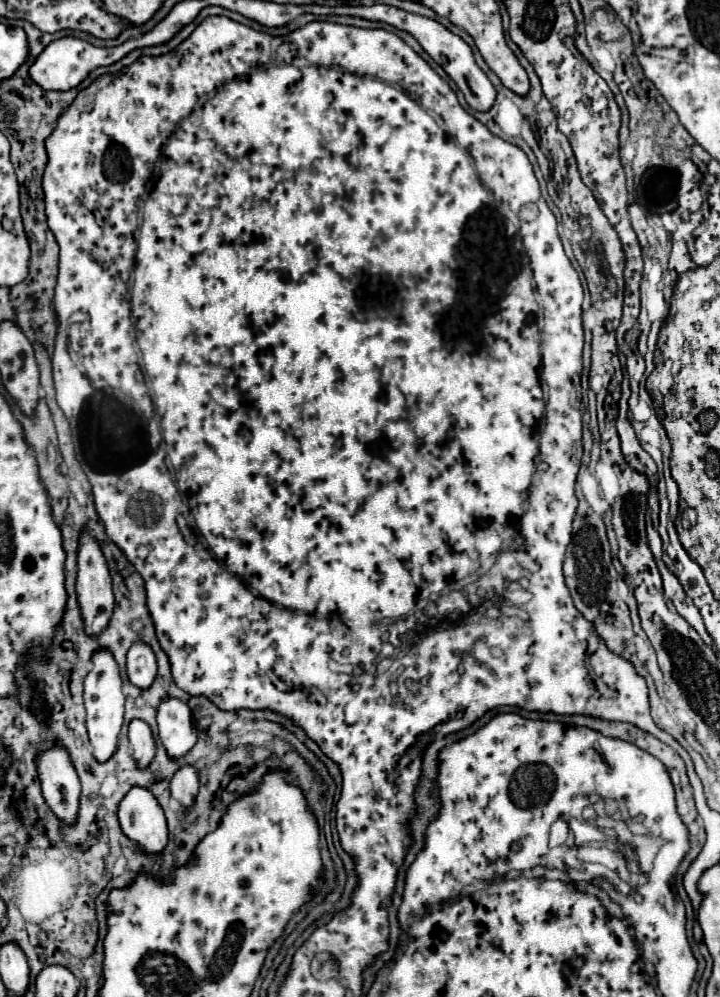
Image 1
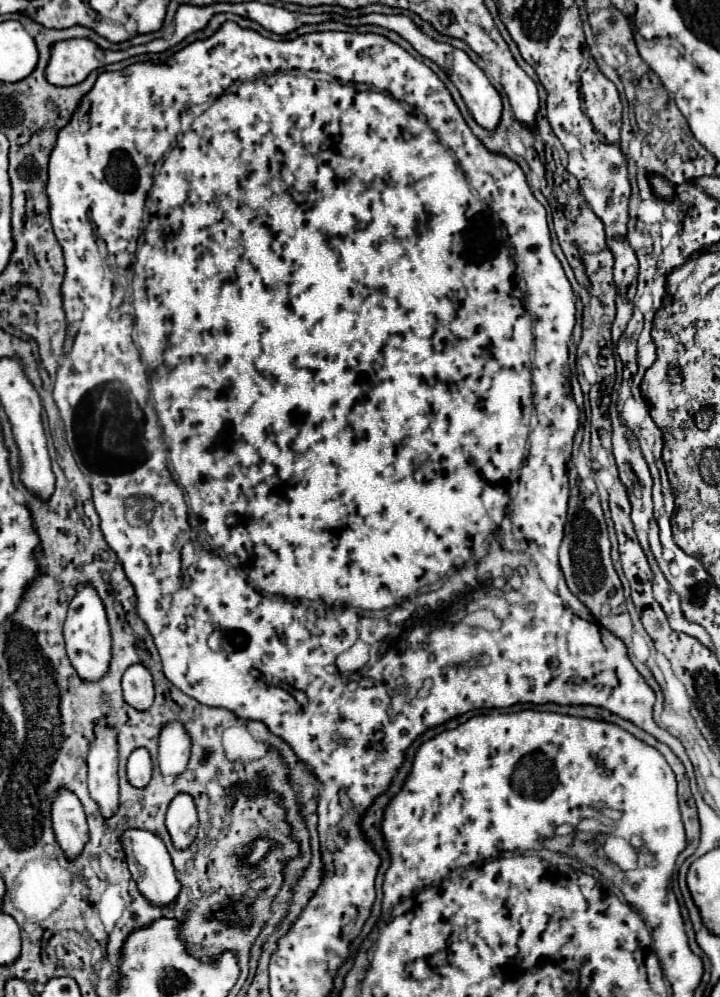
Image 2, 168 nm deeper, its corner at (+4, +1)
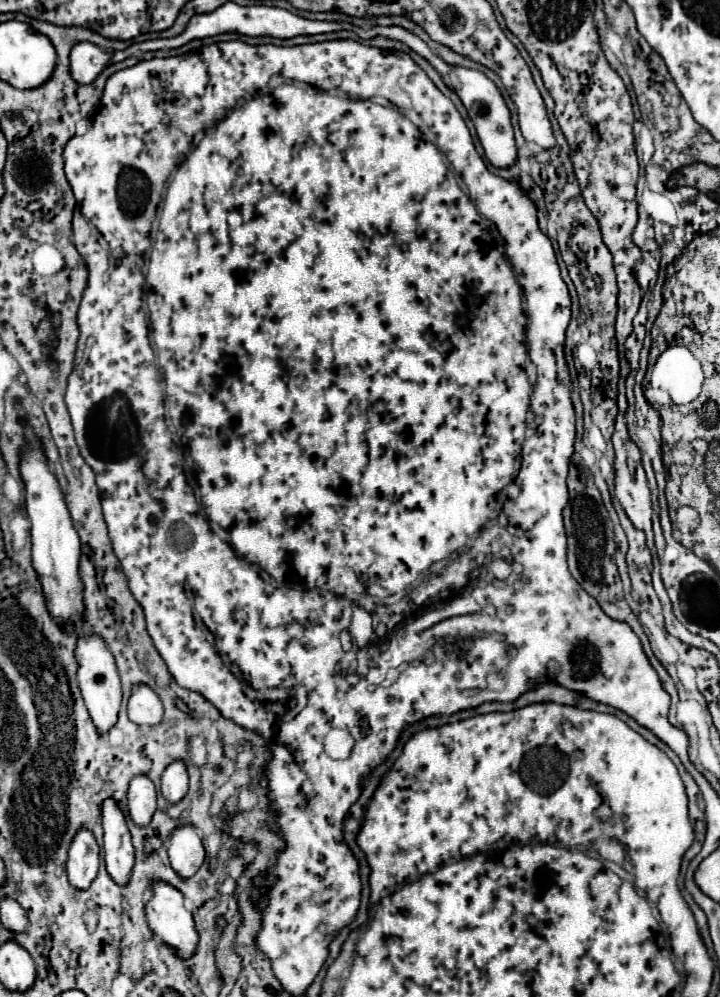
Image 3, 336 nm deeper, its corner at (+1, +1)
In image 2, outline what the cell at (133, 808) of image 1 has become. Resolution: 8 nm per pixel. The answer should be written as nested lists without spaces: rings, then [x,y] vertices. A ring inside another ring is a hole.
[[[129,828],[121,836],[121,844],[123,844],[123,850],[125,850],[127,864],[129,864],[129,870],[133,874],[133,880],[137,882],[137,888],[141,890],[141,894],[149,902],[153,902],[155,906],[163,906],[163,904],[173,902],[177,898],[179,890],[181,890],[181,884],[175,878],[173,862],[171,862],[171,856],[169,856],[163,840],[155,832]]]

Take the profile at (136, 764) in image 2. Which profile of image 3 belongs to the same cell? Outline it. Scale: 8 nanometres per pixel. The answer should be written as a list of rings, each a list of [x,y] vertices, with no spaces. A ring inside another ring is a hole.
[[[136,776],[128,790],[128,814],[136,826],[150,824],[156,812],[156,790],[148,776]]]

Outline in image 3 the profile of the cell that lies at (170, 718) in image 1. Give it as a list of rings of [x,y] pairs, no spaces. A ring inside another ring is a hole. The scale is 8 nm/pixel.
[[[174,760],[164,770],[160,792],[170,804],[176,804],[186,796],[186,792],[188,792],[188,772],[186,772],[186,764],[182,760]]]

